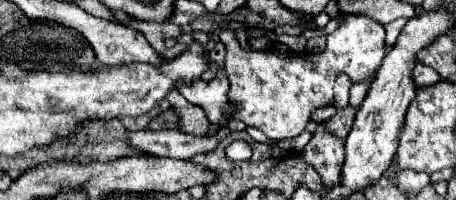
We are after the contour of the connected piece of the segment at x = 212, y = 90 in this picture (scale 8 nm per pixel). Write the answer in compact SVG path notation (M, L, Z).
M220 71L210 83L198 79L192 85L178 83L178 91L194 105L200 105L210 123L218 123L220 127L230 119L232 109L228 105L228 77Z

